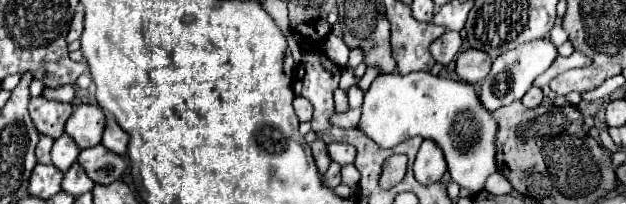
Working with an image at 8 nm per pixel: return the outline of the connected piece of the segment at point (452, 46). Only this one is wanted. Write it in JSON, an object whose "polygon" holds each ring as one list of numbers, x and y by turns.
{"polygon":[[446,31,442,37,438,37,430,45,430,53,438,63,448,65,452,59,456,59,456,55,460,51,460,45,462,45,460,33,458,31]]}

